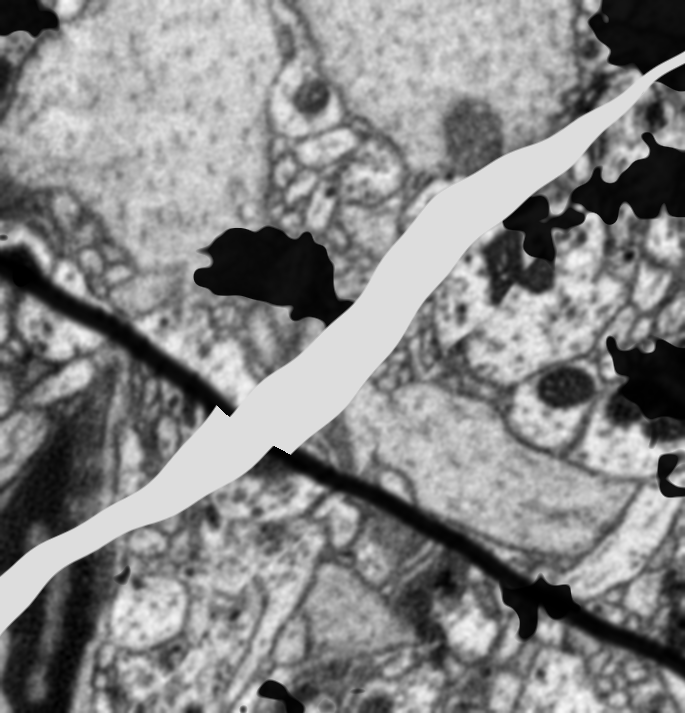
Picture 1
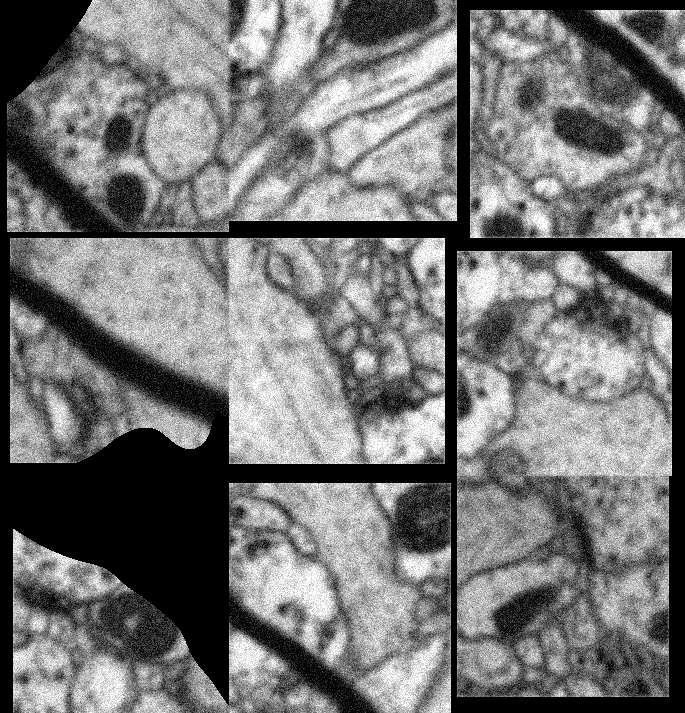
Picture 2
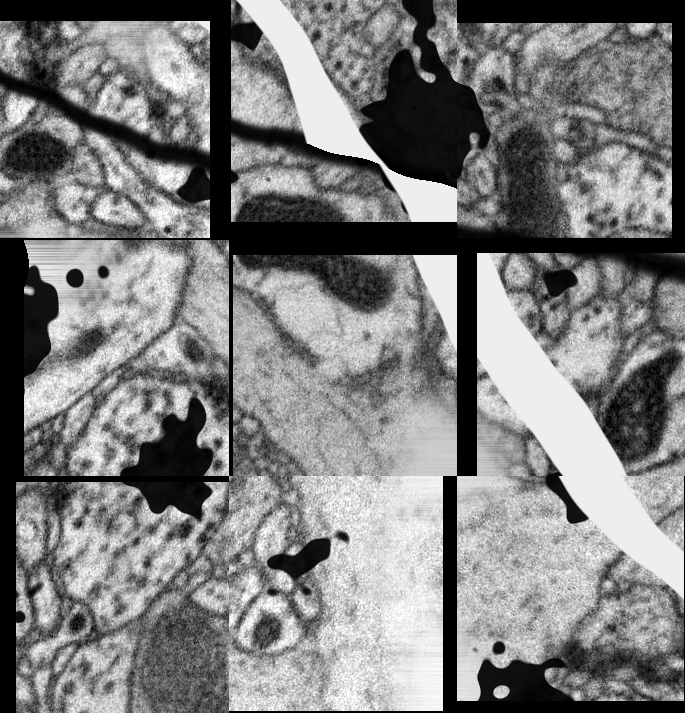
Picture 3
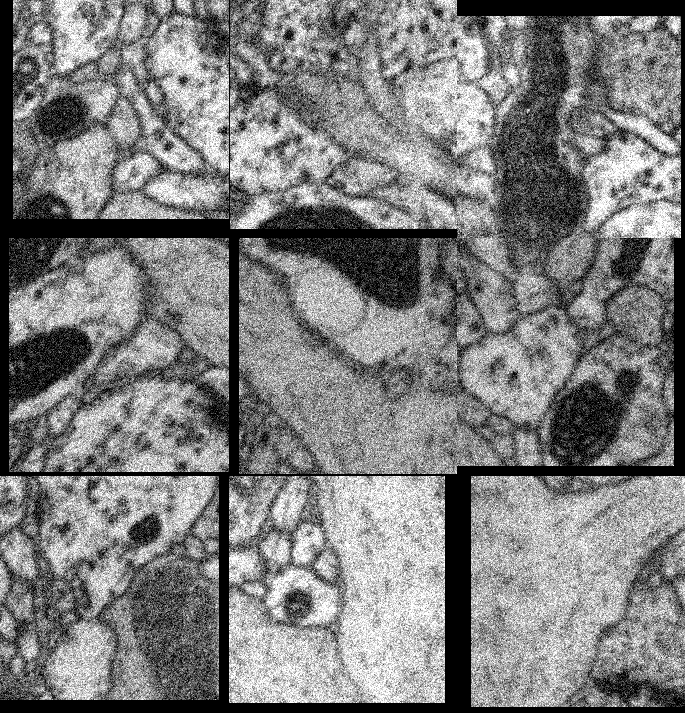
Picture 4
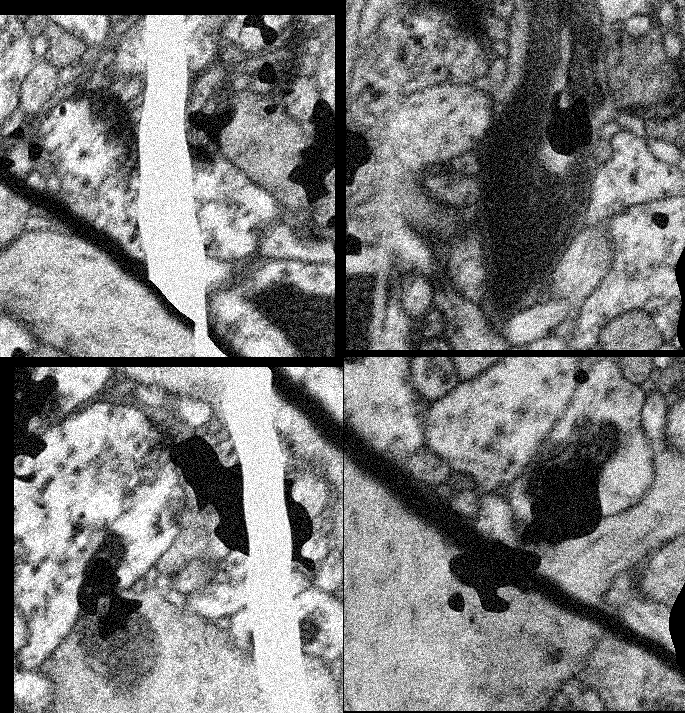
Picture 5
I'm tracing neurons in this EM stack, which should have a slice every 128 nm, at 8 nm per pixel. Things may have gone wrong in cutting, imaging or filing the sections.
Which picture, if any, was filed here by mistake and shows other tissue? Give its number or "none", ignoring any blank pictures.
none

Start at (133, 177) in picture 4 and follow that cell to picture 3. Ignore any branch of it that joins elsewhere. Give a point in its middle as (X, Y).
(72, 202)

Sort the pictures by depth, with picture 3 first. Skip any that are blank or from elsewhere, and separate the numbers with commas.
3, 4, 5, 1, 2

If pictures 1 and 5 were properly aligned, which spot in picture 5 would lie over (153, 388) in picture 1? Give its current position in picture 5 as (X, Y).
(437, 316)

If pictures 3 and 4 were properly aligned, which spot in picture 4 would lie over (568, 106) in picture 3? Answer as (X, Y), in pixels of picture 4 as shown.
(568, 94)

